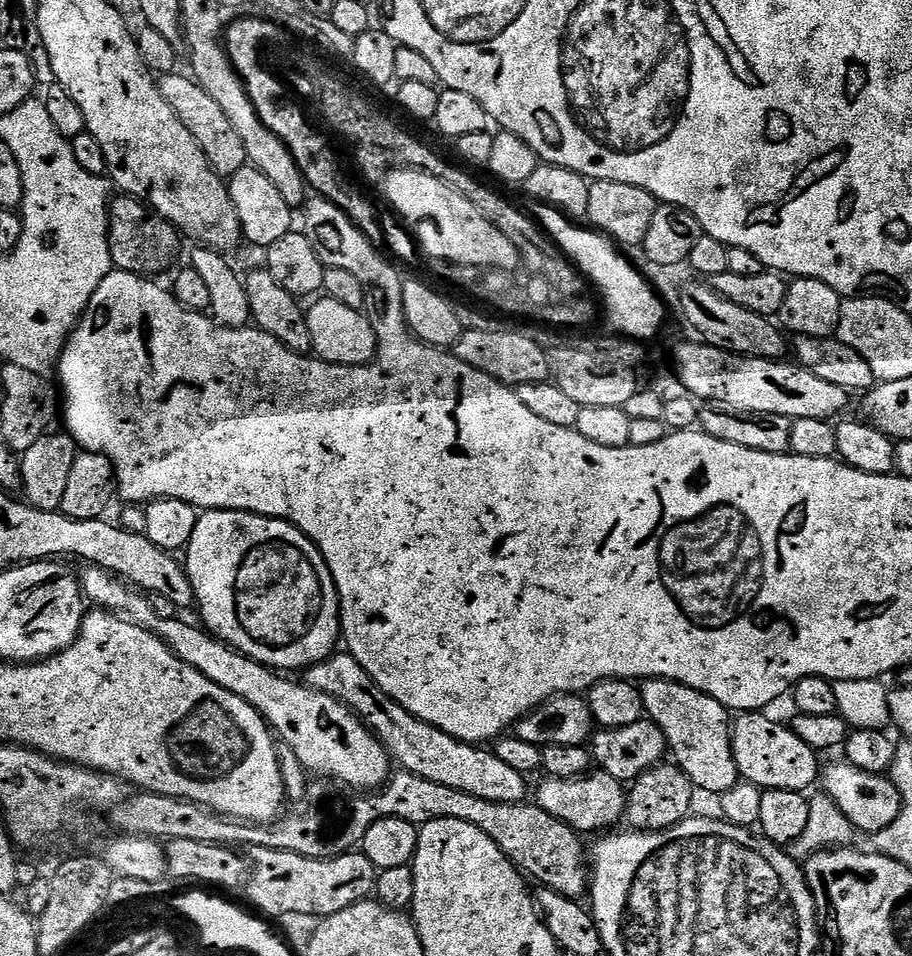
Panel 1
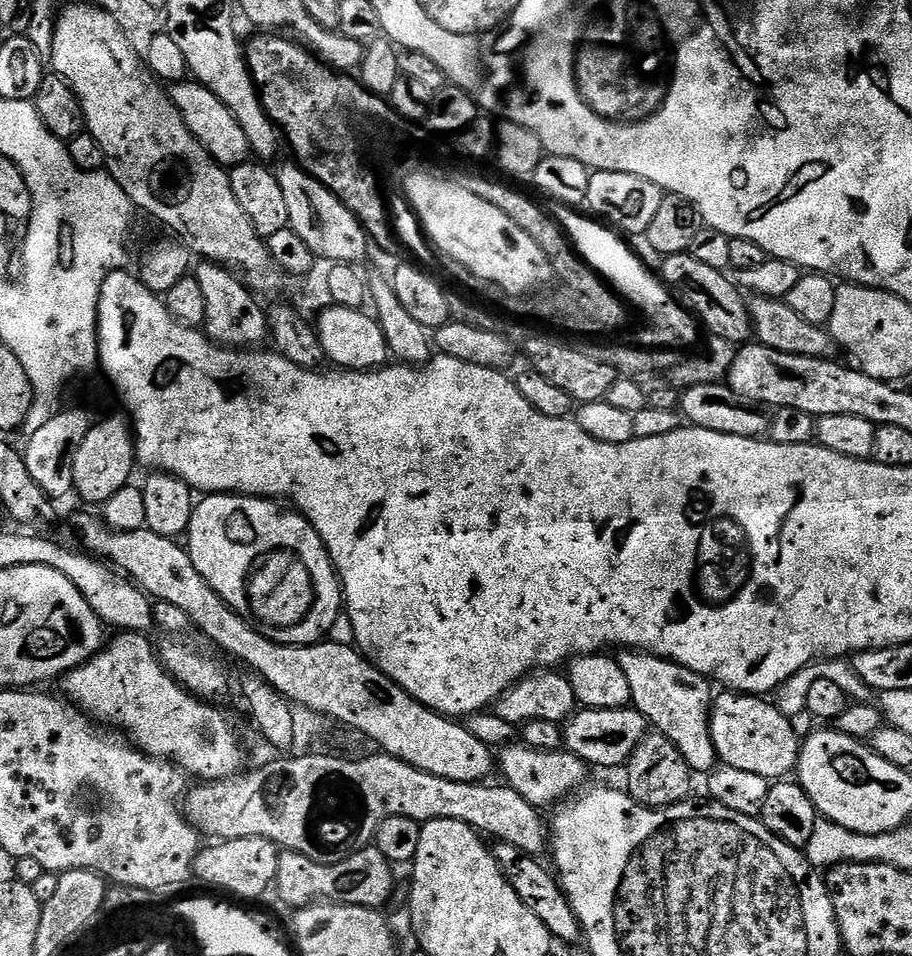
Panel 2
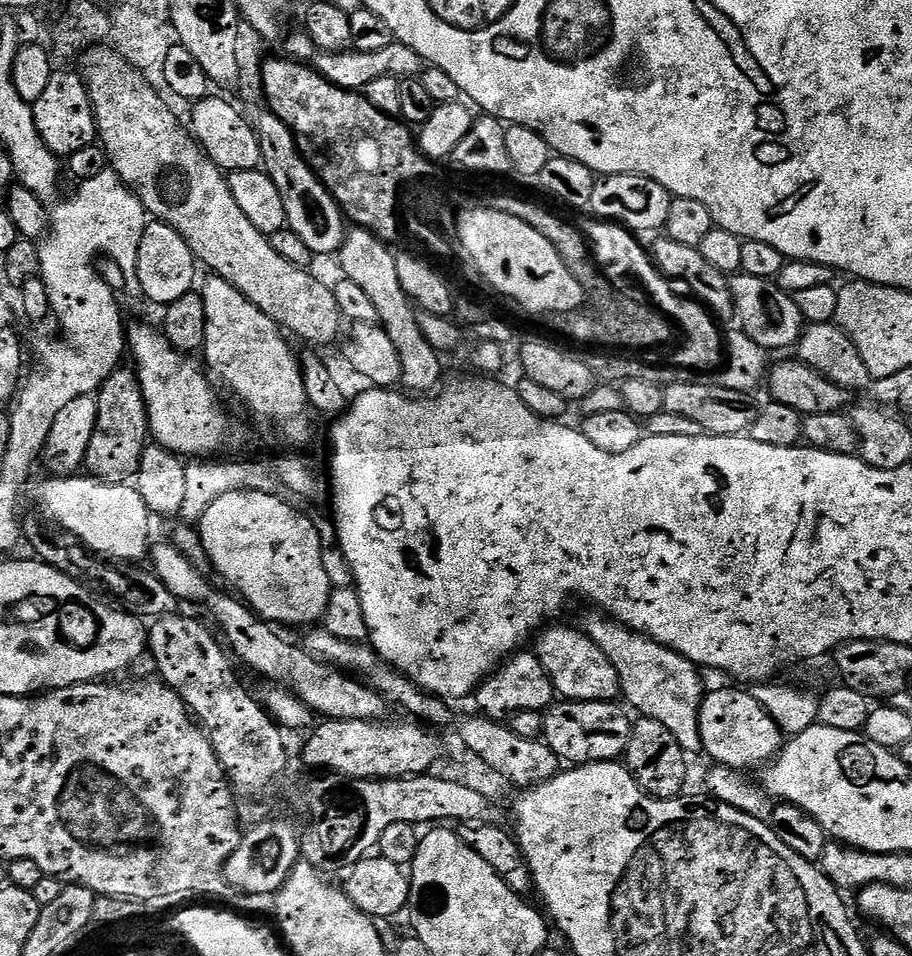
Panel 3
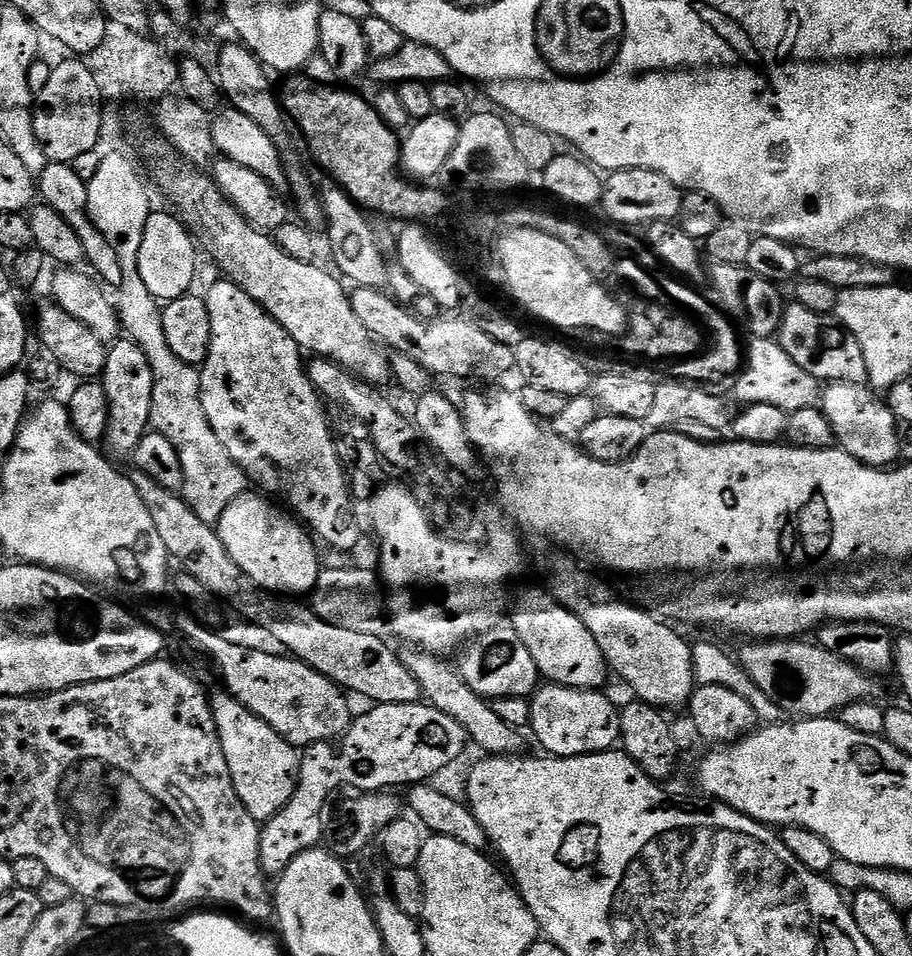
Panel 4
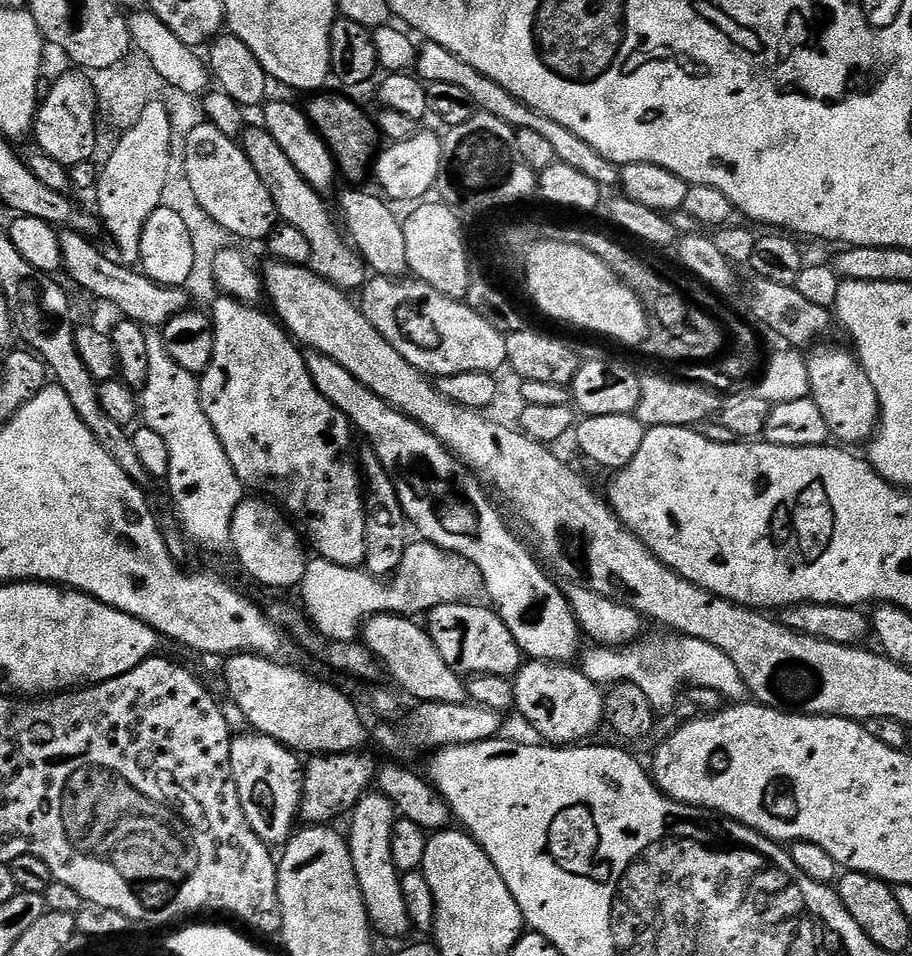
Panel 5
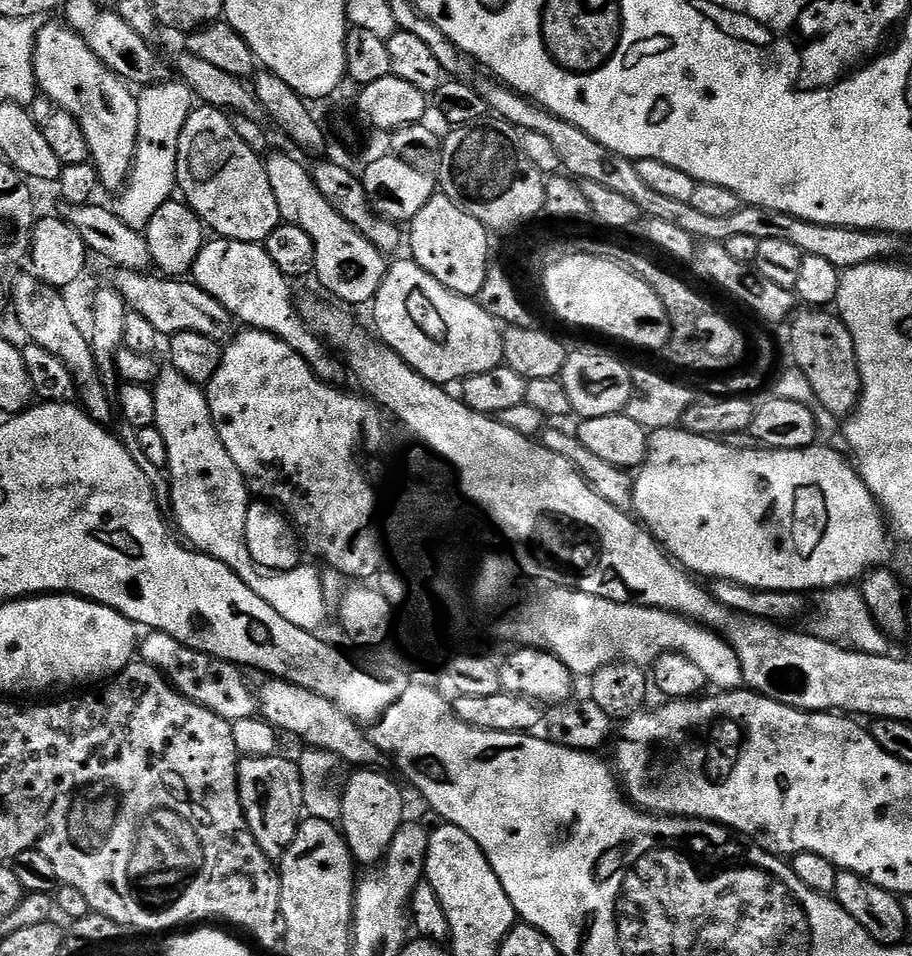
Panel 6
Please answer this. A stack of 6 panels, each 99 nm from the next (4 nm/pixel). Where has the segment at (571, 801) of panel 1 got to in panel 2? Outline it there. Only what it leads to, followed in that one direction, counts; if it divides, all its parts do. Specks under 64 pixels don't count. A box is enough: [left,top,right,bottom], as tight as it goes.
[498,742,590,810]

